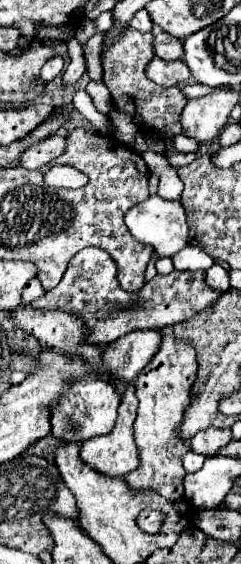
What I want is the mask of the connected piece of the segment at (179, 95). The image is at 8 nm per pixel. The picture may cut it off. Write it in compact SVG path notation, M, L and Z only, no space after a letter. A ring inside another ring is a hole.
M123 30L119 38L111 46L103 48L103 84L109 88L113 104L133 116L133 122L139 126L141 132L165 134L167 138L175 138L183 134L183 126L179 122L181 112L187 104L187 96L181 88L161 88L155 82L145 78L145 67L155 56L153 50L153 32L137 32L137 30Z

